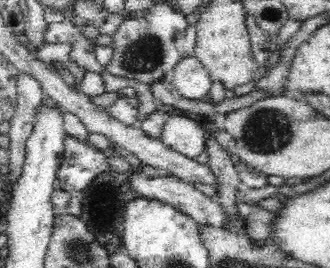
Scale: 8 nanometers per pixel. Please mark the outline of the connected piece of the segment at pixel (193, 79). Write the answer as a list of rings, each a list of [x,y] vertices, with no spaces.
[[[182,57],[170,75],[174,89],[186,99],[200,100],[213,84],[208,70],[196,57]]]

